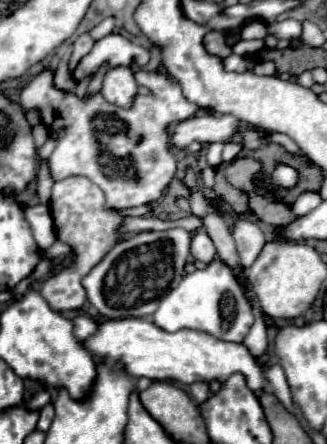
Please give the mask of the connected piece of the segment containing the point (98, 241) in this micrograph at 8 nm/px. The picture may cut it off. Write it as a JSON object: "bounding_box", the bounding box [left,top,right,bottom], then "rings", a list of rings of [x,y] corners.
{"bounding_box":[40,176,124,312],"rings":[[[72,176],[54,182],[50,212],[54,218],[58,240],[72,248],[72,262],[62,272],[48,278],[42,284],[40,292],[46,298],[46,302],[50,302],[50,308],[58,312],[80,310],[86,304],[86,290],[82,286],[82,278],[122,240],[124,214],[118,208],[108,208],[104,192],[84,176]]]}

